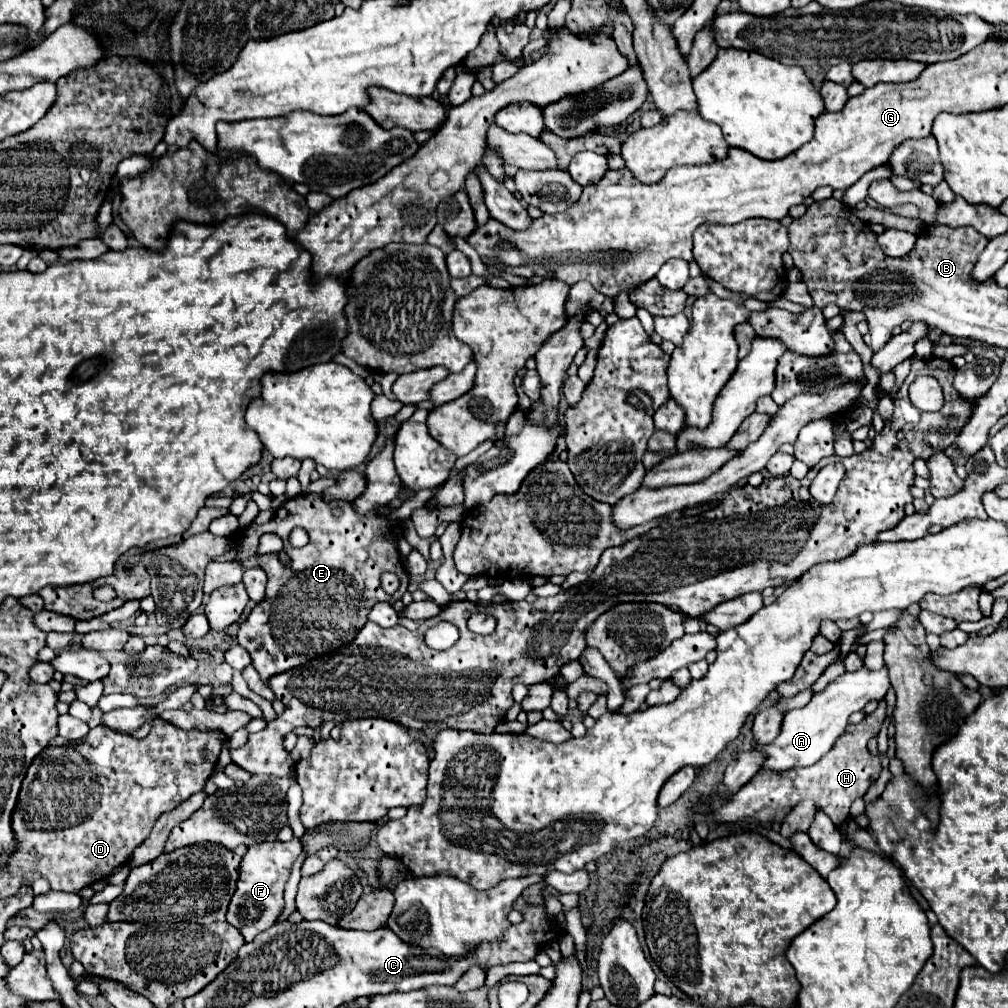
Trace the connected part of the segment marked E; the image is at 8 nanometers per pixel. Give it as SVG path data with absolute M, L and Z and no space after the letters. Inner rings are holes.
M319 493L291 497L275 509L269 523L243 529L243 551L239 553L239 559L245 569L259 565L269 575L267 597L253 607L247 621L239 627L239 643L249 651L251 665L257 669L261 681L269 683L269 677L275 677L277 673L285 673L323 653L337 651L353 641L363 629L375 603L395 603L401 599L407 591L409 575L393 545L395 533L401 533L401 529L389 527L383 515L369 513L367 517L359 517L351 503L325 503ZM333 509L341 509L341 515L335 517ZM295 527L303 527L311 539L301 549L289 543L289 535ZM263 533L277 533L283 539L283 551L291 559L289 565L281 563L279 553L257 553L259 537ZM385 571L395 573L401 581L393 595L387 595L381 587L381 575Z

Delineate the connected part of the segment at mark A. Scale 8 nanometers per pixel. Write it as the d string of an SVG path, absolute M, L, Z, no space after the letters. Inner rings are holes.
M883 667L881 671L869 671L859 669L853 673L843 673L837 681L827 685L821 693L813 695L811 701L801 709L791 709L785 713L785 721L781 725L781 735L771 741L769 745L755 745L753 749L765 755L765 761L761 769L767 771L785 771L793 767L807 767L819 761L845 733L845 727L849 723L849 715L855 711L863 711L863 707L877 699L881 701L889 689L889 675Z

